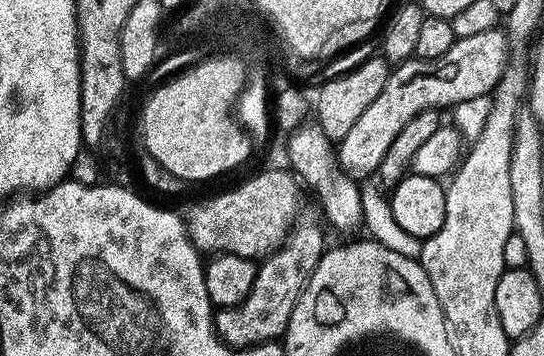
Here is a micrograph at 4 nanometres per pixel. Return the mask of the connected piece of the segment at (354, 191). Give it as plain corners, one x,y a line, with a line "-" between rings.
307,120
295,130
289,131
287,138
290,138
286,142
289,169
303,183
314,182
314,190
322,201
322,210
326,213
331,228
342,234
359,229
362,226
362,194
359,183
339,166
335,143
326,135
324,128
320,128
317,121

